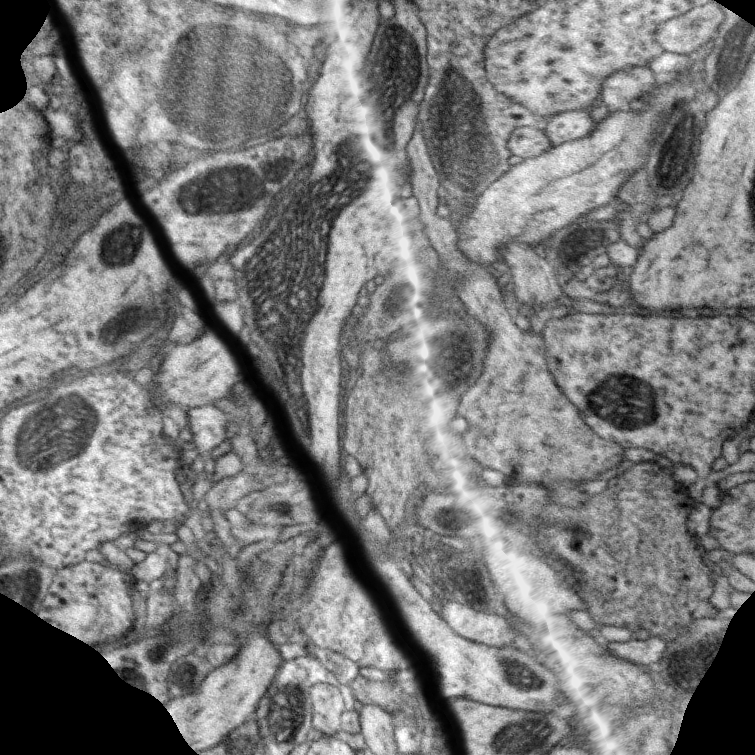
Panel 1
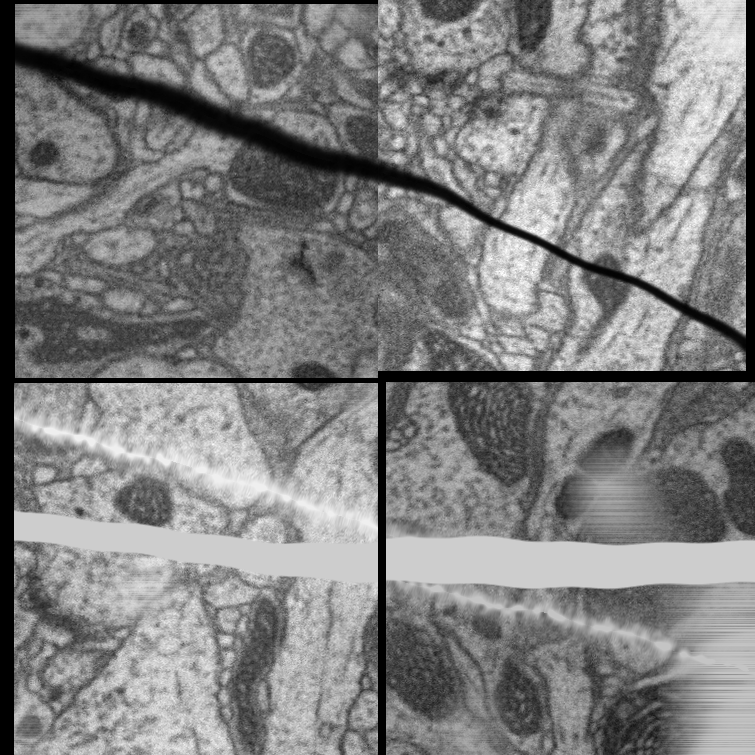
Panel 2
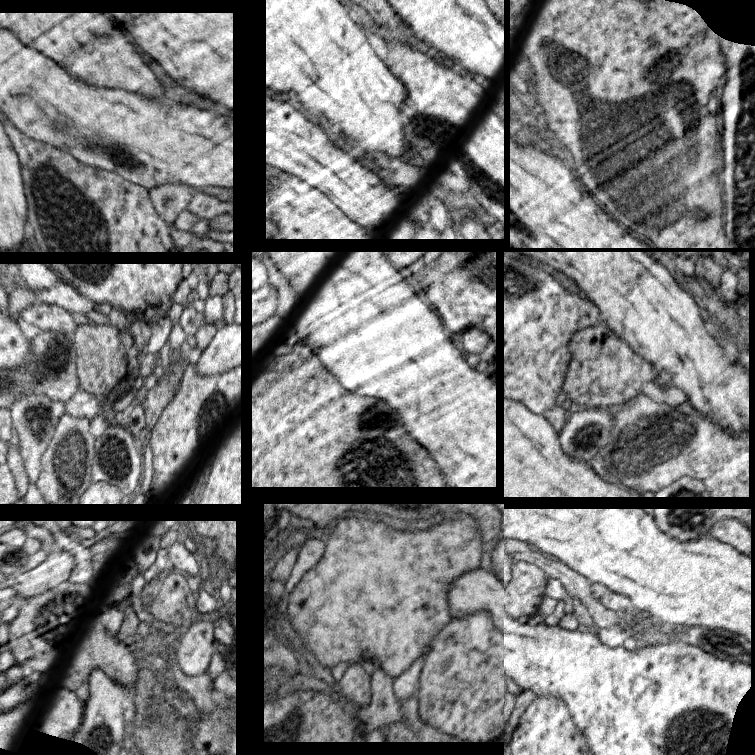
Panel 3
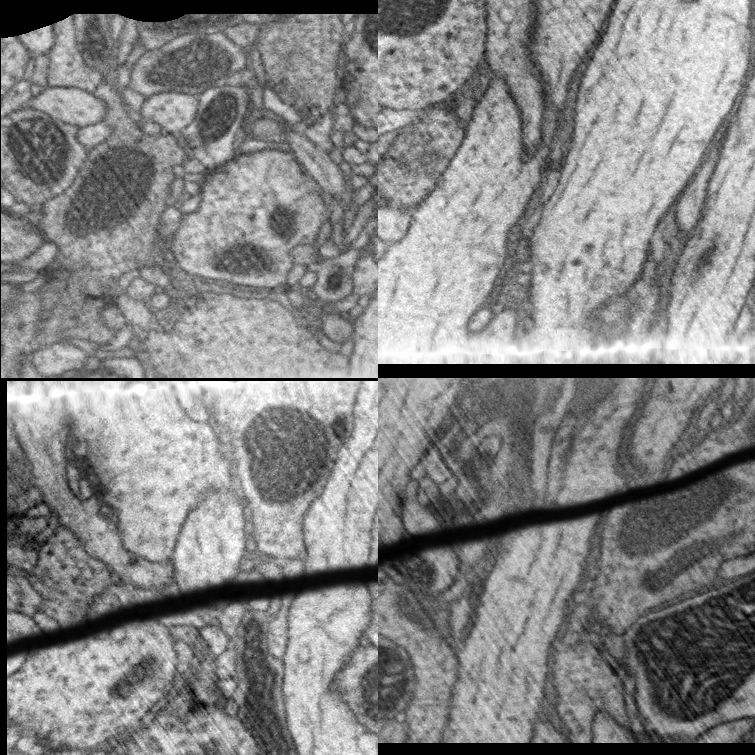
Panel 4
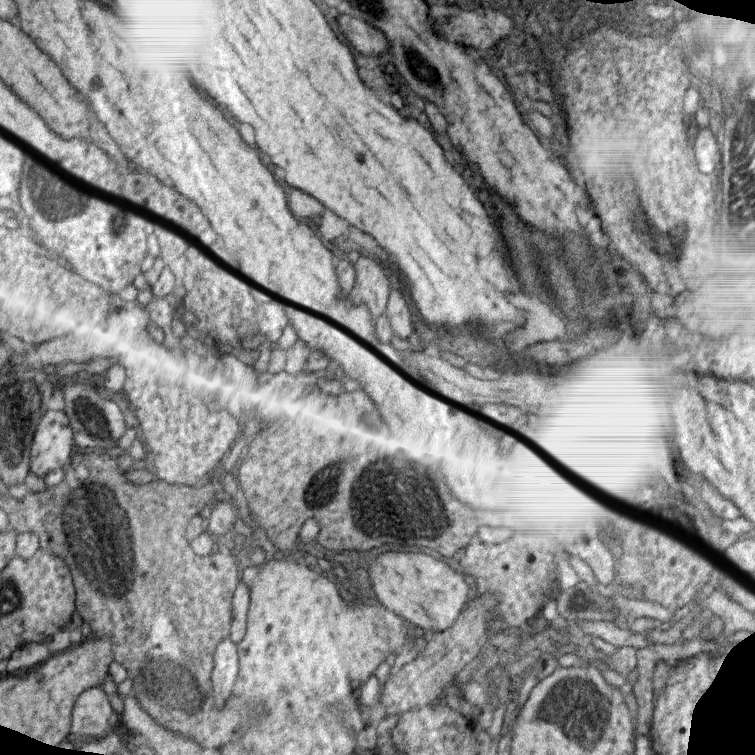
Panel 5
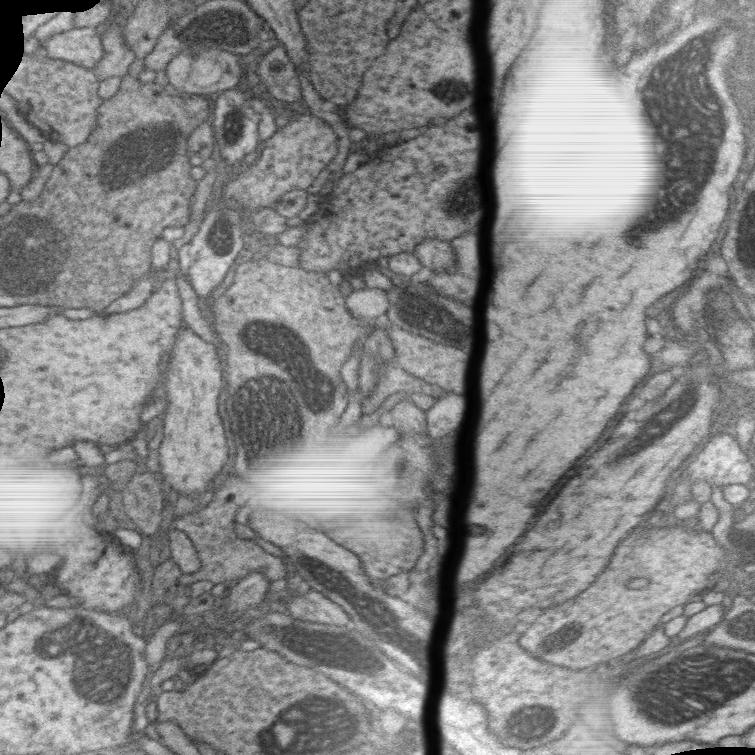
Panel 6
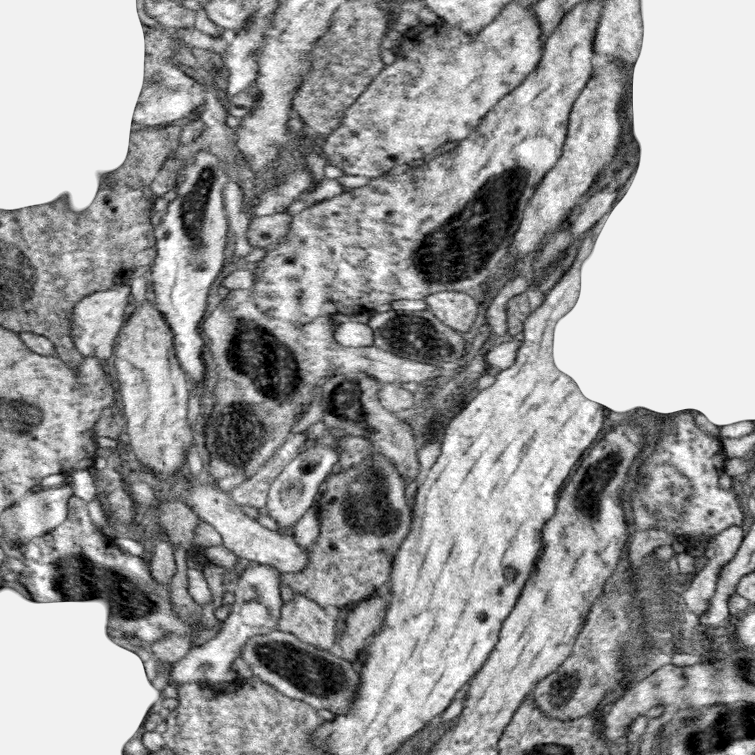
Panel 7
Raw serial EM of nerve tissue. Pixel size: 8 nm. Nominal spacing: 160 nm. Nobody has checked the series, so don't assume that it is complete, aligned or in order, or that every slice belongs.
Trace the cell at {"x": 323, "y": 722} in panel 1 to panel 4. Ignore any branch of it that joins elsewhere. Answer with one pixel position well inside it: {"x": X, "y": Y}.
{"x": 172, "y": 112}

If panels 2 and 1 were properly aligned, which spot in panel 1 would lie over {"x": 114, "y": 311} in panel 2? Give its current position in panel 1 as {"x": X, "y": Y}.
{"x": 534, "y": 561}

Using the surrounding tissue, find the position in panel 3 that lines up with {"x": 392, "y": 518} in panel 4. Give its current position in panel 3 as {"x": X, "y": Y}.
{"x": 509, "y": 421}

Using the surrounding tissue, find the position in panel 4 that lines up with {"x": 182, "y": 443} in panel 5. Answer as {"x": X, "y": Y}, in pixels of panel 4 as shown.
{"x": 219, "y": 239}

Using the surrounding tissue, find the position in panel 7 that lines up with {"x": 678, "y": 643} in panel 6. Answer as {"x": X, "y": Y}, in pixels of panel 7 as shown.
{"x": 684, "y": 681}

